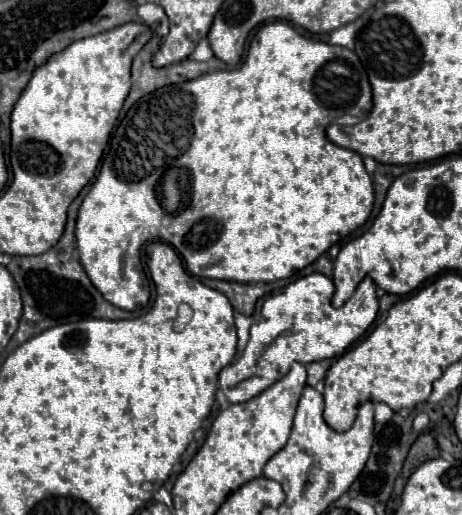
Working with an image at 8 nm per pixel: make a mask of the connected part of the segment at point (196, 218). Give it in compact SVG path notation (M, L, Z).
M282 20L265 23L252 36L248 56L240 68L234 68L234 72L232 70L208 72L208 74L198 76L196 80L188 80L182 84L170 84L170 86L158 88L156 92L144 96L128 110L124 120L116 126L110 138L108 152L102 160L100 174L96 182L92 184L90 192L86 194L86 198L82 200L82 206L78 210L76 246L80 252L80 262L86 274L90 276L92 284L104 294L104 298L108 298L108 302L112 302L114 306L120 306L122 310L136 310L140 306L146 306L150 299L150 292L144 282L144 272L140 266L140 249L145 243L152 242L152 240L164 240L172 244L186 260L190 274L198 278L204 276L204 278L234 280L234 282L258 282L258 280L274 282L274 280L292 276L294 270L306 268L318 256L322 256L330 246L334 246L338 240L346 238L356 228L360 228L372 212L374 188L372 188L372 178L368 176L364 168L362 156L352 150L334 146L326 138L326 128L338 116L342 114L364 116L370 110L372 110L372 88L370 88L366 70L360 58L356 56L356 52L342 48L342 46L332 46L320 40L304 38L291 24Z

